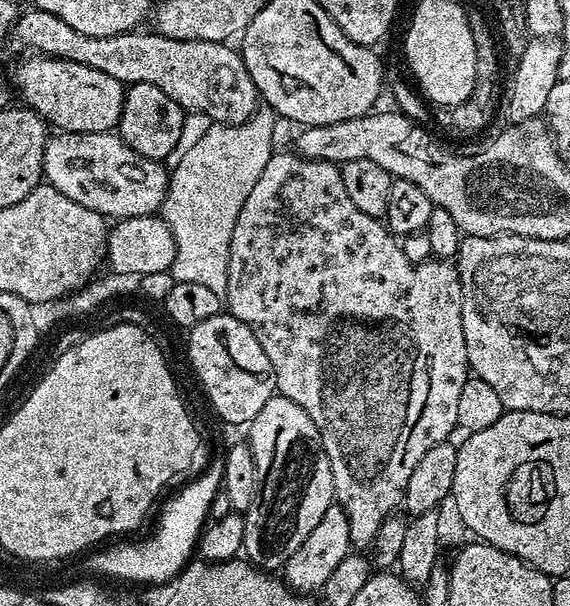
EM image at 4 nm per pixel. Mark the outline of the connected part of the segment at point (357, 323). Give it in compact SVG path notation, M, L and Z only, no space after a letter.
M277 150L266 161L262 177L258 177L238 221L234 221L234 237L230 237L230 265L226 277L226 311L242 325L246 325L258 337L270 365L274 365L276 389L294 405L298 405L314 421L324 446L326 457L330 461L332 490L335 502L346 513L350 521L350 541L353 548L368 549L376 540L378 529L382 529L384 520L393 514L404 502L404 490L410 481L410 473L422 456L434 449L434 445L447 443L453 438L452 430L458 427L458 396L462 394L462 385L470 376L466 357L466 336L462 333L462 285L460 269L452 261L427 261L412 263L407 259L397 236L388 230L381 220L362 213L350 201L346 185L342 185L342 173L335 163L303 159L291 150Z

